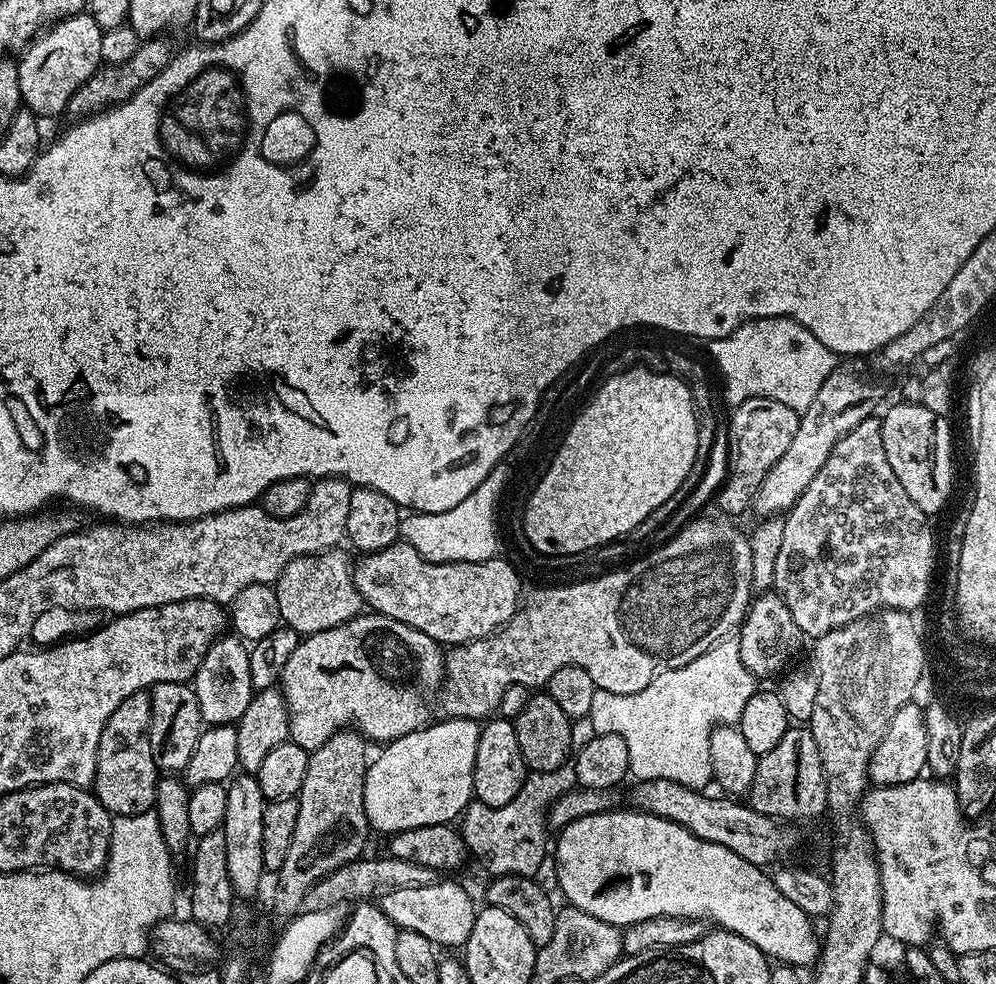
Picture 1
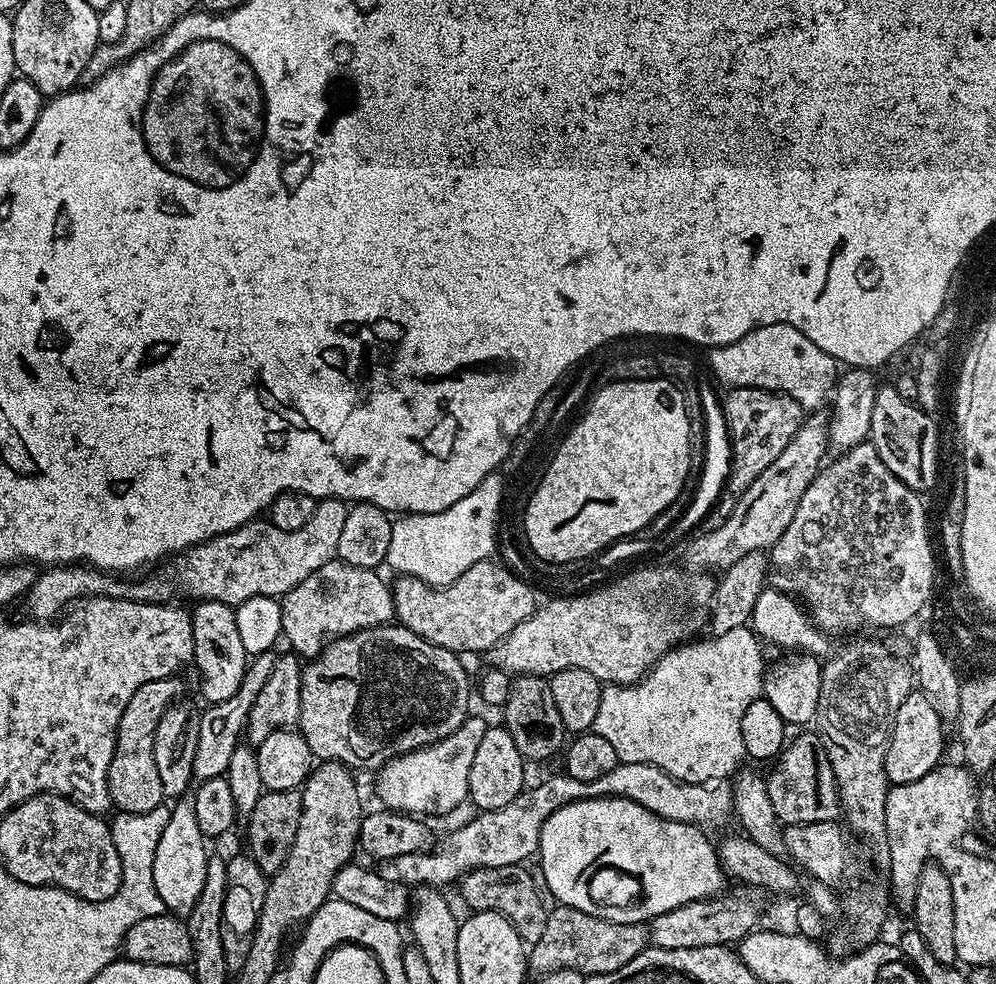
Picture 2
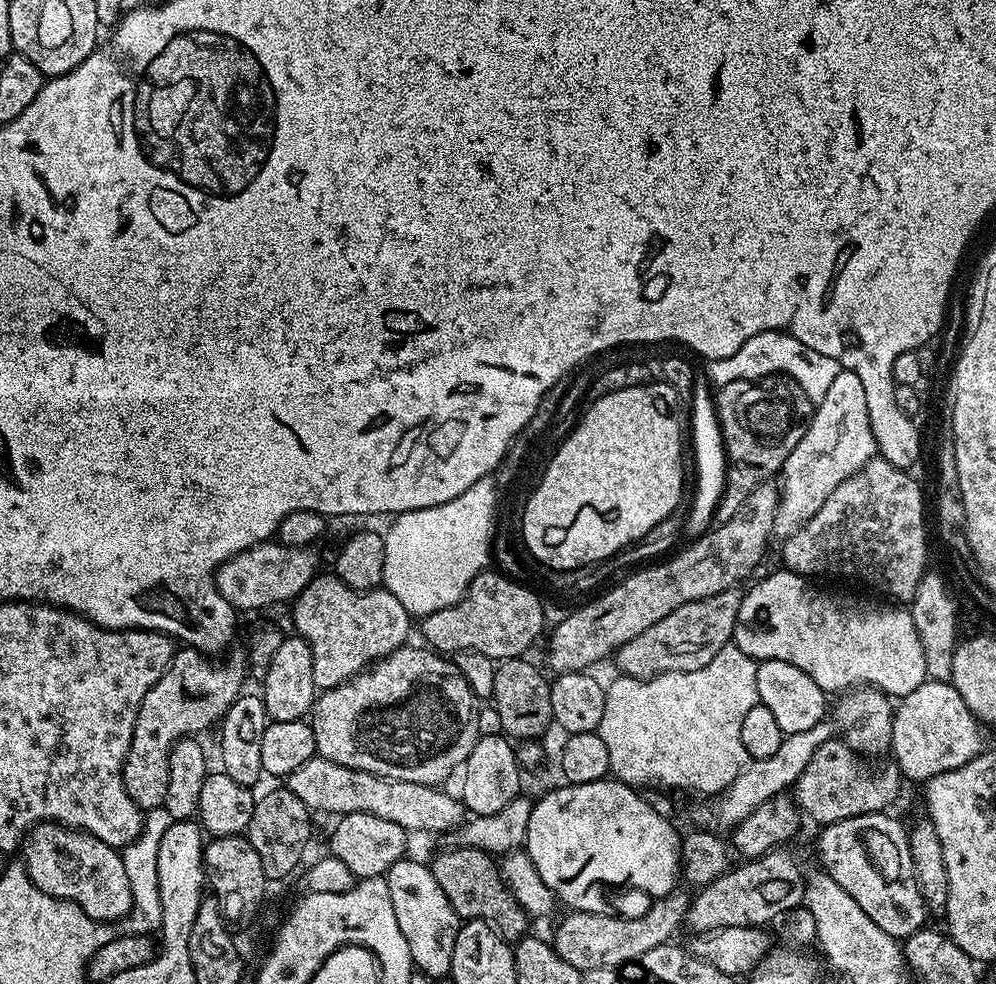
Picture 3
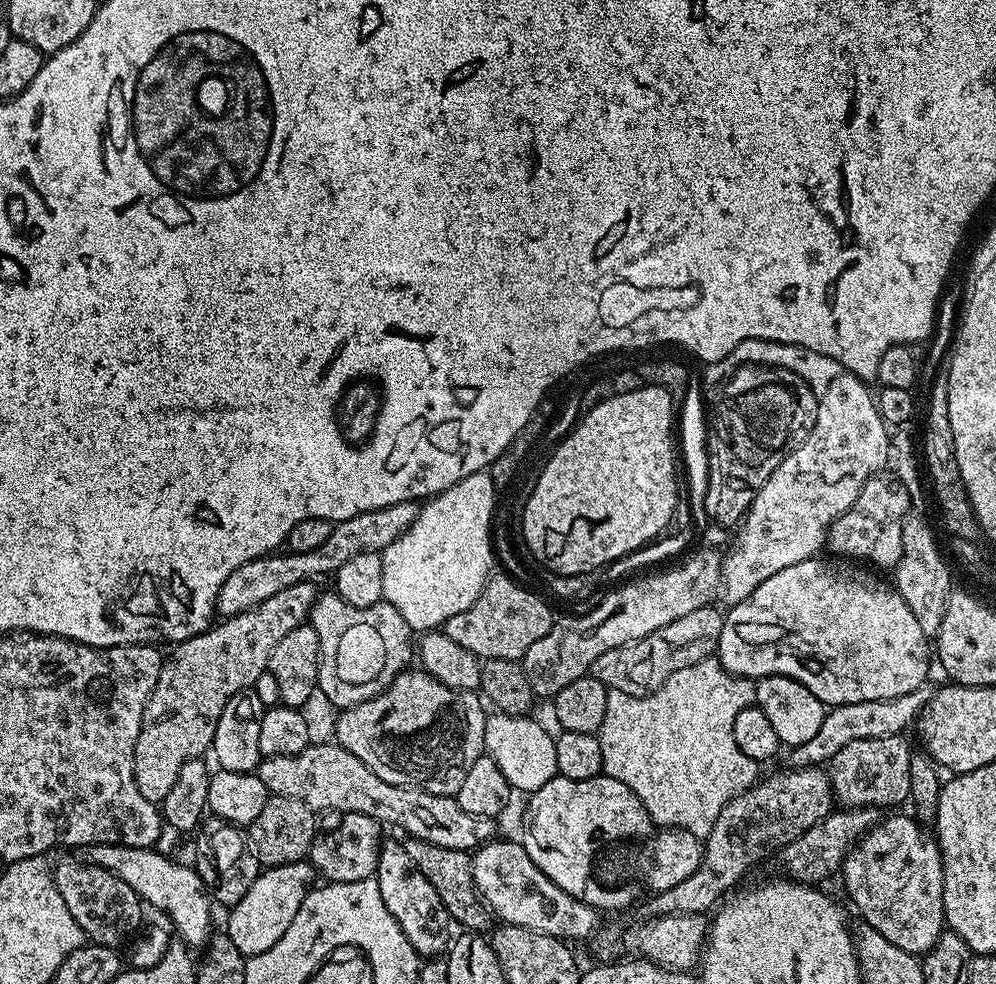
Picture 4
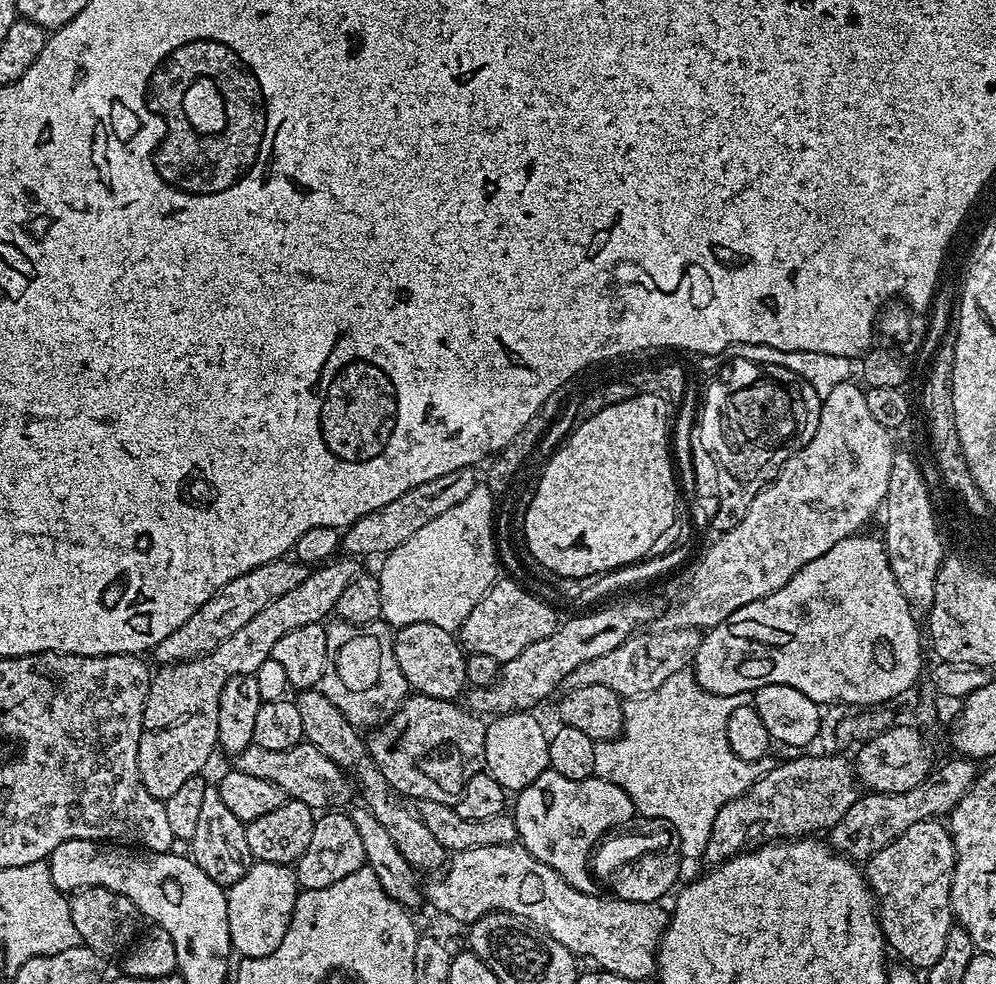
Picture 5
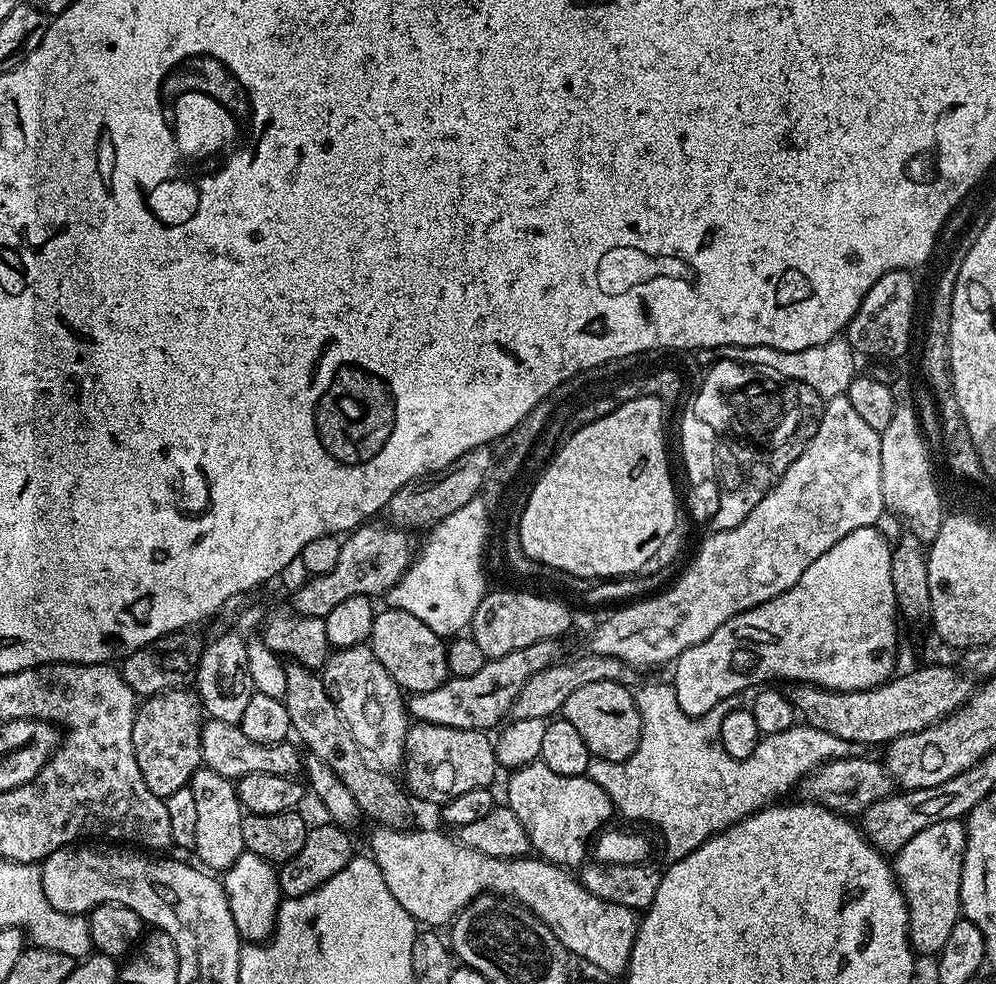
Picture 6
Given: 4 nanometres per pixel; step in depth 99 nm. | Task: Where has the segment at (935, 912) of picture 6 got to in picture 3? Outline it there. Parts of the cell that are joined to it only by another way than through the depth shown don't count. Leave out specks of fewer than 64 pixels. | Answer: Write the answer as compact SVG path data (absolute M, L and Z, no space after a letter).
M887 811L867 812L823 825L816 848L820 851L819 867L828 872L886 934L903 938L925 927L926 909L915 881L909 829L902 821L888 815Z

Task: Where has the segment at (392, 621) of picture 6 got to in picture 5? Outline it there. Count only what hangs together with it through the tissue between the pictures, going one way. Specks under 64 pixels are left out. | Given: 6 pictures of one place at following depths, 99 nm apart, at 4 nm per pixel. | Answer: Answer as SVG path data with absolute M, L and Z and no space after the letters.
M414 622L395 633L394 654L409 689L421 696L456 700L459 692L468 684L468 662L465 649L453 633L442 626L430 626L430 622Z

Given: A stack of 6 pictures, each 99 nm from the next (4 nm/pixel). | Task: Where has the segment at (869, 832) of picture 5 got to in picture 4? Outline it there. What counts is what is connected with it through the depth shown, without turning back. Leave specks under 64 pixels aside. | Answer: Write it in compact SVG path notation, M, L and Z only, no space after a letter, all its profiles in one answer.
M844 808L834 810L826 818L822 818L810 830L806 830L794 842L775 853L774 861L781 868L783 875L789 880L797 880L799 884L819 885L819 880L841 871L844 860L853 846L866 835L871 828L876 827L882 812L878 808Z

